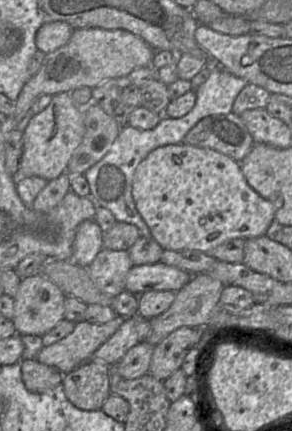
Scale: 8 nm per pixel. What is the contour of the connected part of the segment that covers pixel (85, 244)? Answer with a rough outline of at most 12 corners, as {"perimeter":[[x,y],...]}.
{"perimeter":[[95,220],[81,222],[72,260],[87,268],[103,247]]}

